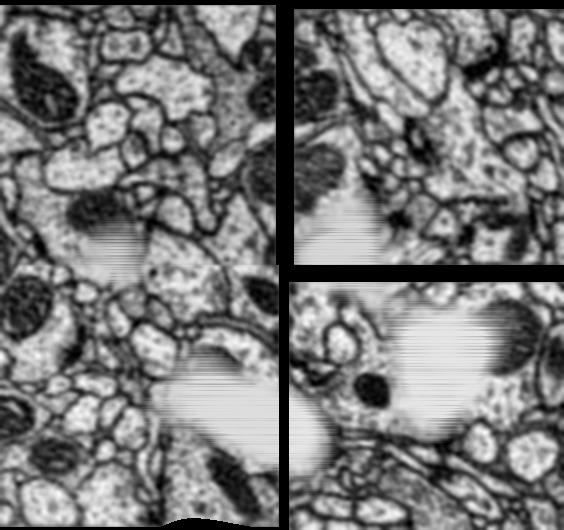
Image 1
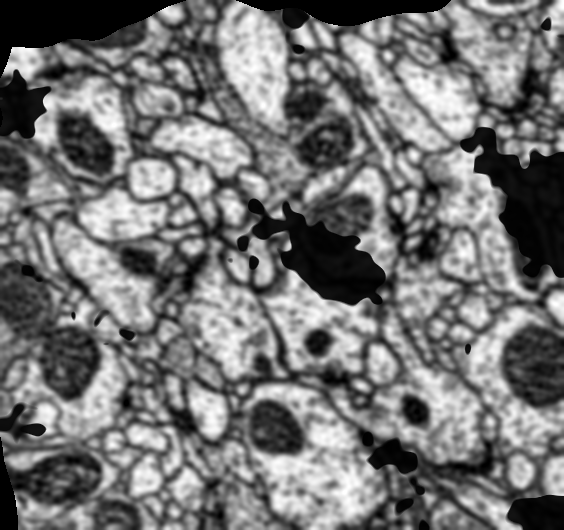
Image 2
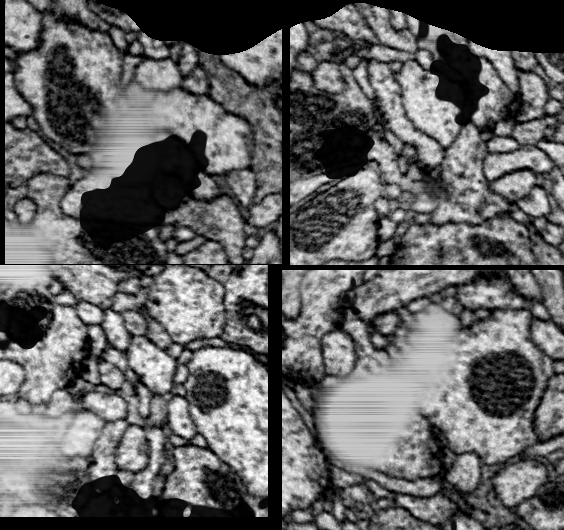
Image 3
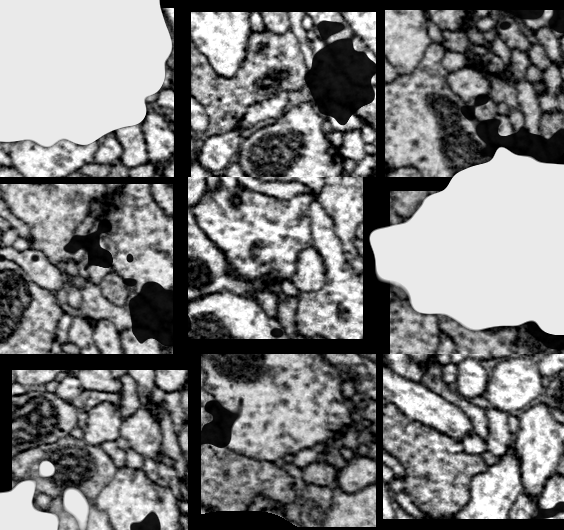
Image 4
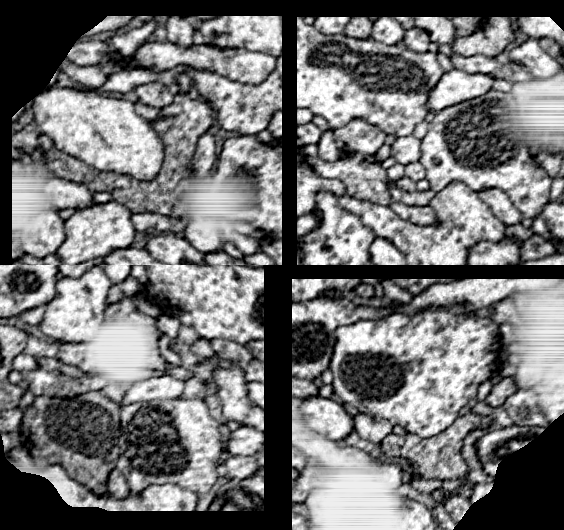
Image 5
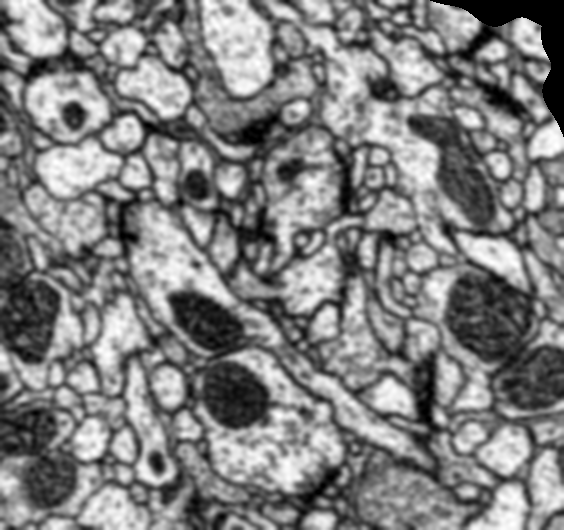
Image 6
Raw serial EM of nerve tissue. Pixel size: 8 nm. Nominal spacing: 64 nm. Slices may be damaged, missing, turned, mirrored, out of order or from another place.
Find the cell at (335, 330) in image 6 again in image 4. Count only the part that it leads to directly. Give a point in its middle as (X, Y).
(312, 271)

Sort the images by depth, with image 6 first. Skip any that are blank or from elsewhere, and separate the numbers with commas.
6, 5, 4, 2, 1, 3

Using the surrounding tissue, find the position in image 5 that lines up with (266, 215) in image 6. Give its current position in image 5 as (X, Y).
(257, 233)

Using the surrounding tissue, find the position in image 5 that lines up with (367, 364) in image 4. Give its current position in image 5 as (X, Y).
(463, 284)

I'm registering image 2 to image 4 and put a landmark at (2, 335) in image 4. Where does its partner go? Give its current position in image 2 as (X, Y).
(72, 396)

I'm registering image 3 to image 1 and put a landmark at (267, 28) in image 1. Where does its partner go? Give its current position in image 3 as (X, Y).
(307, 81)

